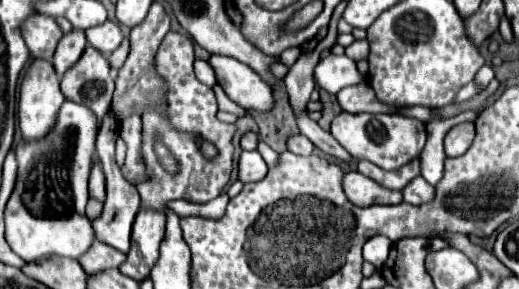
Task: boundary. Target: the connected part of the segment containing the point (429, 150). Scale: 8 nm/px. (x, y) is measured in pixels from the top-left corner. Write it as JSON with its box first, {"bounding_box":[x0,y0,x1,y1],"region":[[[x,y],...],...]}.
{"bounding_box":[420,113,476,186],"region":[[[465,113],[464,118],[460,118],[459,115],[442,120],[442,122],[426,124],[427,141],[420,154],[420,168],[422,168],[424,180],[432,186],[436,186],[444,174],[444,160],[446,160],[444,136],[452,127],[464,122],[474,122],[476,119],[476,116],[473,117],[473,113]]]}

